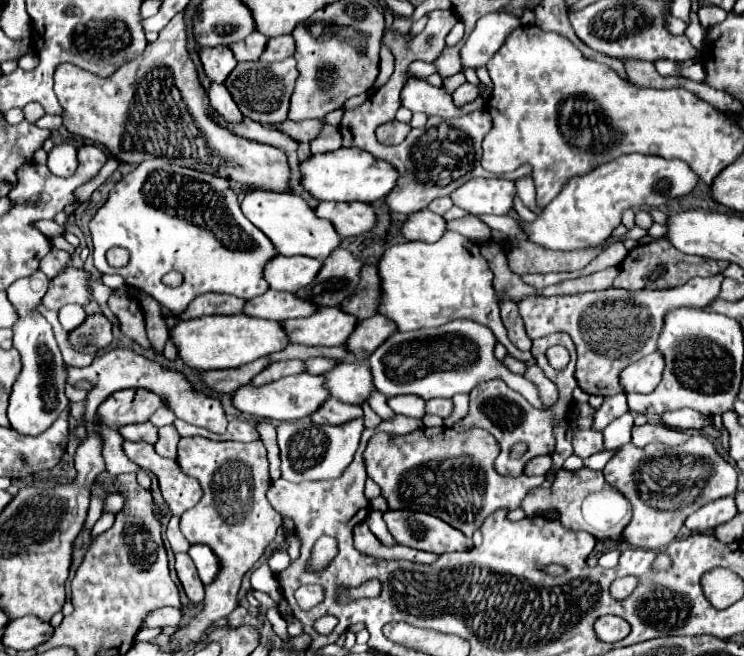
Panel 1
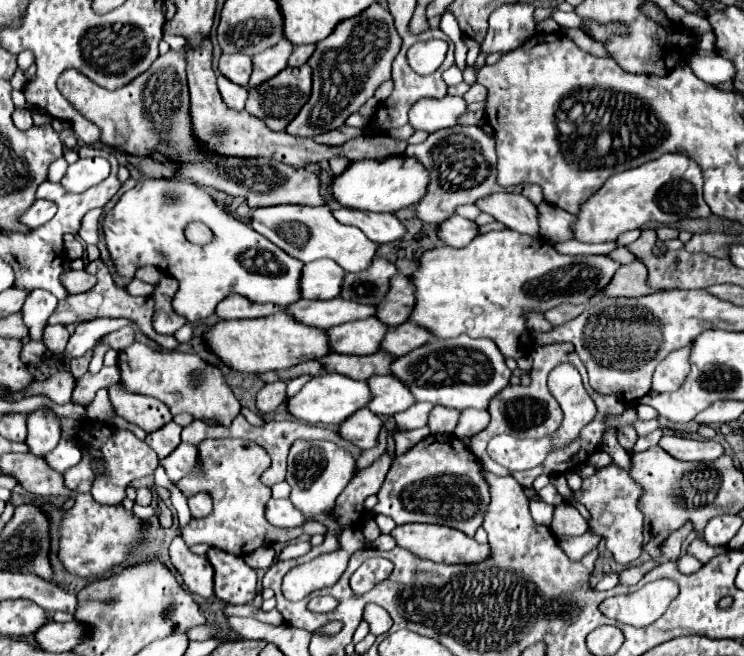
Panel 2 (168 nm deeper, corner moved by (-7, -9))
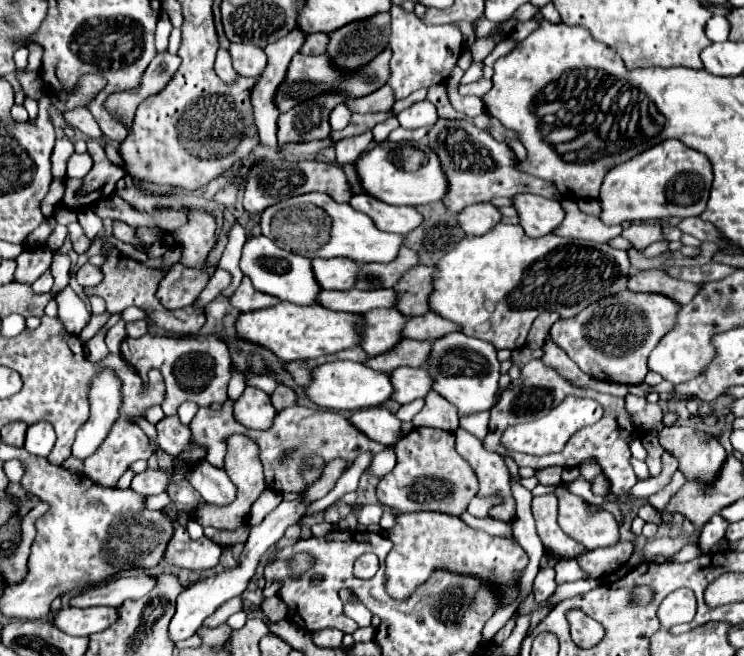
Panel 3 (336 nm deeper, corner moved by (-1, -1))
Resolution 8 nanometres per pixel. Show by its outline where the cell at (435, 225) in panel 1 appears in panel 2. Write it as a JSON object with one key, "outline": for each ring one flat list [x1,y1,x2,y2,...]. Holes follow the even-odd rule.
{"outline":[[452,216,438,228,438,238,452,248,464,248,478,236,478,224,474,220]]}

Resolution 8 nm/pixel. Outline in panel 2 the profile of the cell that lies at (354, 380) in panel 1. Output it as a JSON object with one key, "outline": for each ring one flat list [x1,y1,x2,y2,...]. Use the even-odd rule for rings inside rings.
{"outline":[[392,374,372,376,368,378,368,386,374,394,374,400,368,408,378,416,394,416,416,402,408,386,402,380,396,380]]}

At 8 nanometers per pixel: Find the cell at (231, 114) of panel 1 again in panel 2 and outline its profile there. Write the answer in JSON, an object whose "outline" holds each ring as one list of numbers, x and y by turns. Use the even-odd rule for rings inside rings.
{"outline":[[218,74,218,90,226,102,228,108,234,108,234,110,244,110,244,104,246,104,246,98,248,98,248,90,238,86,238,84,232,84,228,82,226,76]]}

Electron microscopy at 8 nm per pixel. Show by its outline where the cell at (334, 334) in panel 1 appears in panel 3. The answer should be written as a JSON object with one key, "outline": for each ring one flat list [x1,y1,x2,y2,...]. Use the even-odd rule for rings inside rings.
{"outline":[[378,308,362,316,364,316,364,330,362,330,360,348,368,356,382,354,400,340,400,330,402,324,406,322,406,316,402,316,398,310]]}

